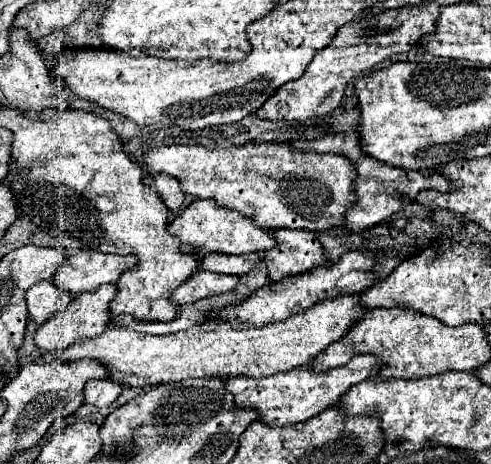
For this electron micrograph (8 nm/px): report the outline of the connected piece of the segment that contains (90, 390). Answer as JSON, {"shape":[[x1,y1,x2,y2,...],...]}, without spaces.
{"shape":[[100,379,100,381,88,381,84,387,84,397,86,403,94,407,108,407,118,399,122,393,122,387,110,379]]}

